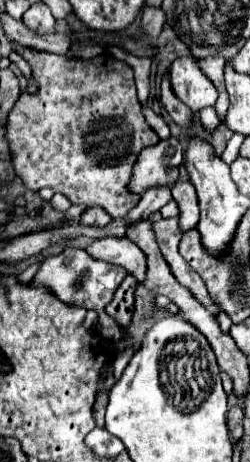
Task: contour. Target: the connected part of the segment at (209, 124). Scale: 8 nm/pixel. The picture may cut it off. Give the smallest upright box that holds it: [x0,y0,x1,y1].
[200,107,220,129]

